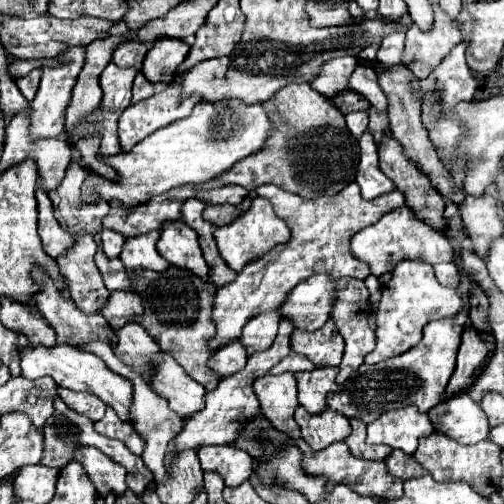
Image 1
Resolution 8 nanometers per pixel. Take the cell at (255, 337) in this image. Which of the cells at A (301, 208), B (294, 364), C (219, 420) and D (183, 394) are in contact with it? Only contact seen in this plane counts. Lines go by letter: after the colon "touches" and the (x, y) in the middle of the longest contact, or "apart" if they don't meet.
A: touches (253, 315)
B: apart
C: touches (272, 342)
D: apart

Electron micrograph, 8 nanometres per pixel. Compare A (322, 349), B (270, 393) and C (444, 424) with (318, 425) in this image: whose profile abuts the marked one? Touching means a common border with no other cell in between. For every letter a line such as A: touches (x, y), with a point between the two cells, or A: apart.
A: apart
B: touches (296, 421)
C: apart

